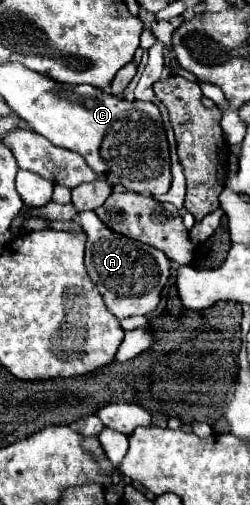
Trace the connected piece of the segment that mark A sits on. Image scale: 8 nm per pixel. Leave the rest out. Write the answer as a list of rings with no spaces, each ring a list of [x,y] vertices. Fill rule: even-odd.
[[[81,211],[79,221],[87,233],[85,245],[85,267],[91,281],[97,285],[107,309],[115,317],[149,315],[161,299],[161,289],[171,275],[171,261],[167,267],[167,255],[151,245],[143,245],[135,239],[123,237],[111,231],[95,211]],[[147,249],[147,251],[145,251]],[[147,279],[147,281],[145,281]]]

